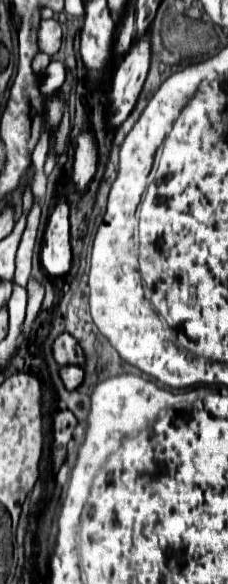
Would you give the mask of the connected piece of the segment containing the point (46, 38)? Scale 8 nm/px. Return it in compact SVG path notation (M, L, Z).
M43 19L37 29L37 47L43 53L57 53L61 47L61 25L55 19Z

